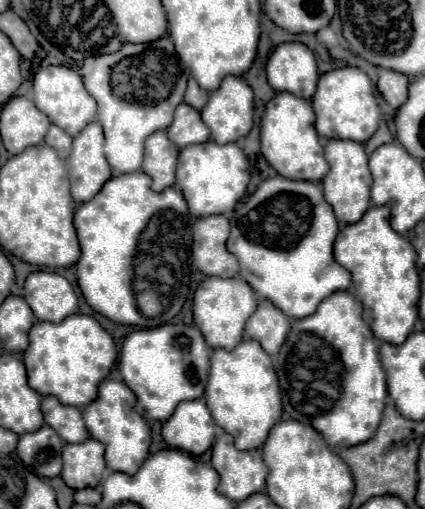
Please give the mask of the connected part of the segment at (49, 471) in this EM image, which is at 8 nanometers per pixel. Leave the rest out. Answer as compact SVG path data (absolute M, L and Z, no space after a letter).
M44 425L36 433L24 433L18 441L18 457L34 469L38 477L58 477L62 469L60 453L62 453L64 441L58 437L58 433Z

